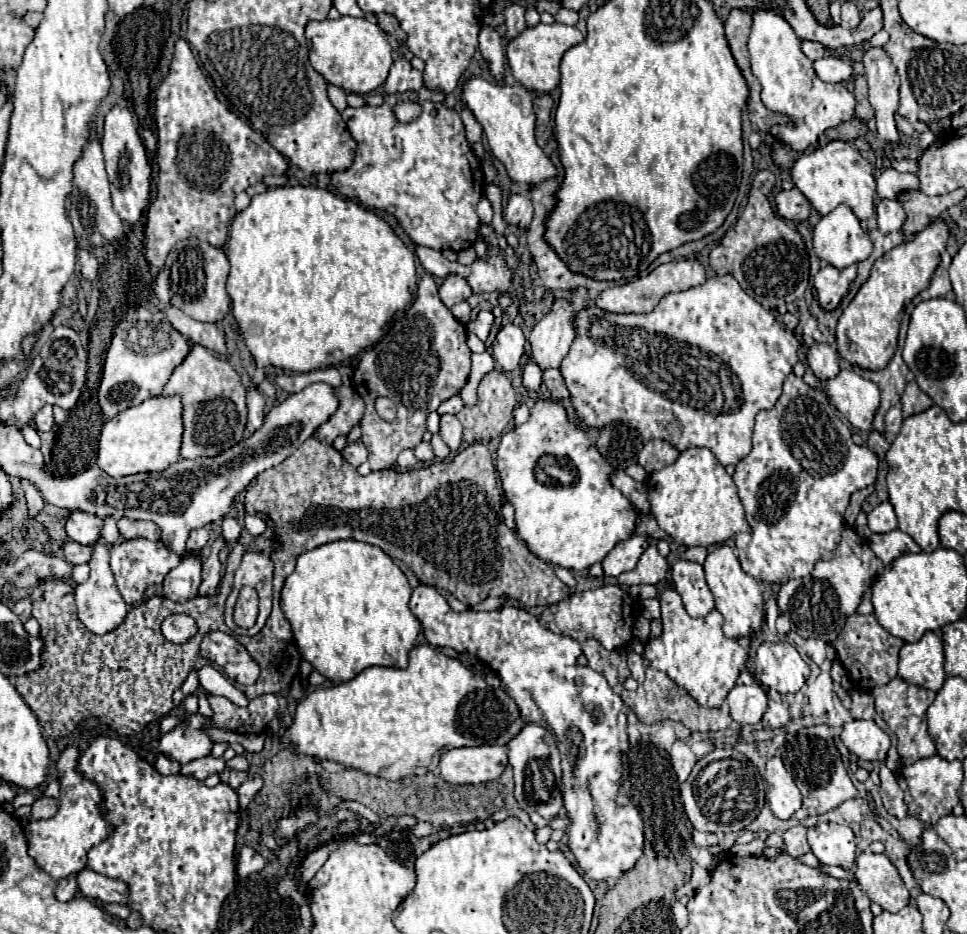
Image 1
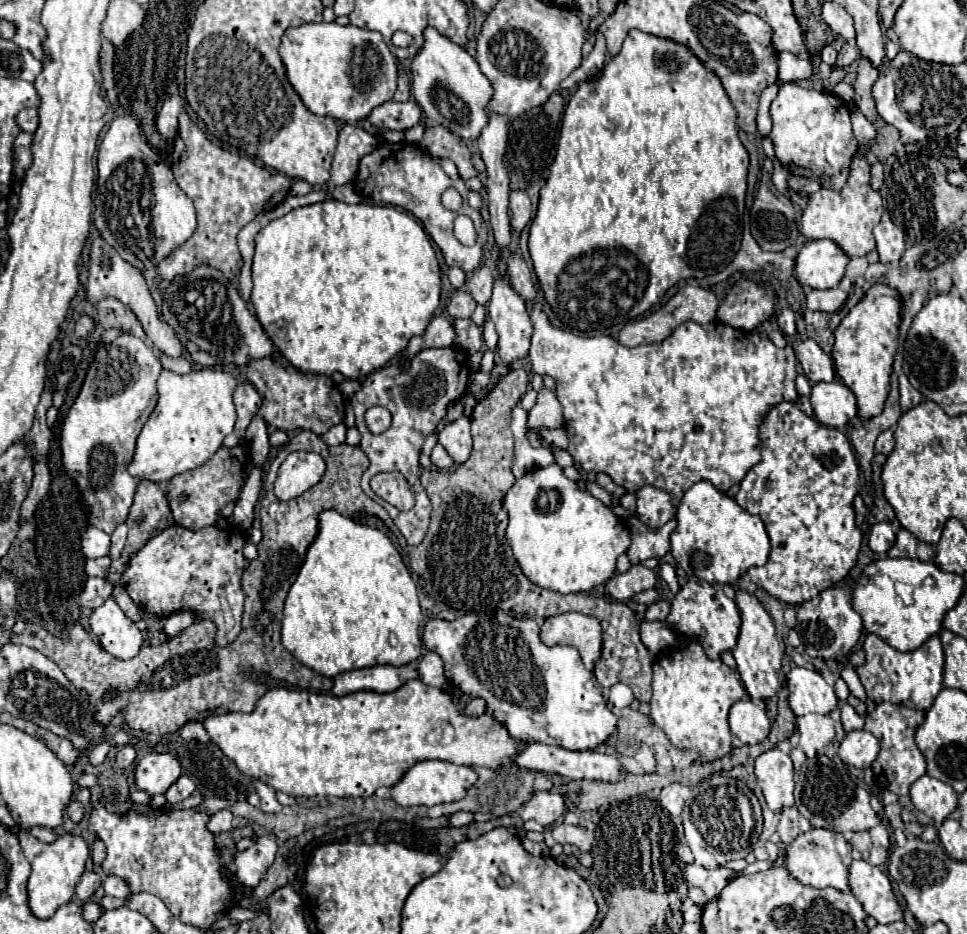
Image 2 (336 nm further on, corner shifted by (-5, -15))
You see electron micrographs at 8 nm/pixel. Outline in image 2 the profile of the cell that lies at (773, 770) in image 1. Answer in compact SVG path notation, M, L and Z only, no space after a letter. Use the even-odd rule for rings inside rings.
M770 749L756 757L754 773L758 787L772 811L782 811L782 807L794 805L794 765L788 753L782 749Z

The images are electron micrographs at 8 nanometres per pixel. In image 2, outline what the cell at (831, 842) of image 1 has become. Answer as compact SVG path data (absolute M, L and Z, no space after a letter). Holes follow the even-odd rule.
M810 829L798 835L786 847L786 869L802 885L810 885L816 889L834 887L838 891L850 891L848 887L848 867L852 863L850 853L852 853L852 847L842 833L834 833L828 829Z

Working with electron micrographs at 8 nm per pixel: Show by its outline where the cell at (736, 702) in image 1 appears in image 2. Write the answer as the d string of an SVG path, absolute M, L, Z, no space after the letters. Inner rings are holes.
M740 699L730 707L730 731L744 745L760 743L770 733L770 719L766 711L754 705L750 699Z

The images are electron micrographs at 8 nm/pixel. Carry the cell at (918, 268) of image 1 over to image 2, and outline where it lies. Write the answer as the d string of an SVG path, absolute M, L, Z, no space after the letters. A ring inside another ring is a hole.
M872 285L862 301L842 319L834 331L832 361L840 383L844 383L856 395L858 413L852 419L852 427L862 427L868 419L880 415L888 397L888 381L892 373L892 359L898 347L898 325L902 315L902 303L896 291L886 285Z

